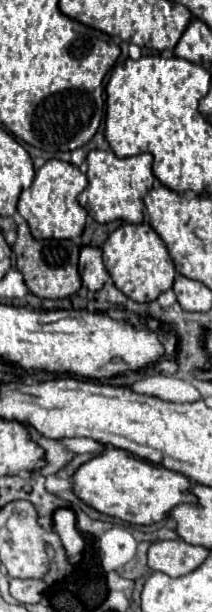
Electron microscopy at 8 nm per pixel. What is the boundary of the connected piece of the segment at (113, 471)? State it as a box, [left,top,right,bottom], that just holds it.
[74,448,194,524]

